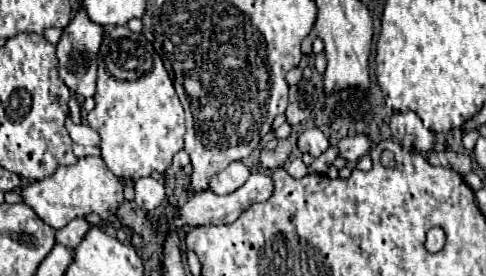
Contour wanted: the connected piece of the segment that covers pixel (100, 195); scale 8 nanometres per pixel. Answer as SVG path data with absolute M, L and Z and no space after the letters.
M86 156L80 158L74 166L58 166L52 176L24 186L20 194L22 202L28 204L36 216L52 228L62 228L70 220L86 216L88 212L100 212L100 216L108 216L108 220L112 220L114 228L120 228L122 224L114 216L114 210L124 200L122 188L124 184L120 184L120 180L108 170L102 158Z

